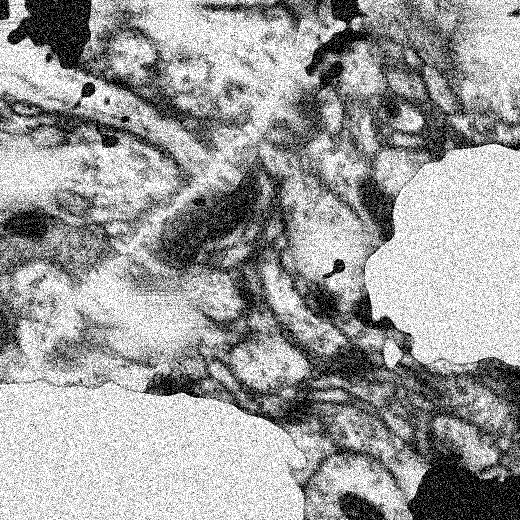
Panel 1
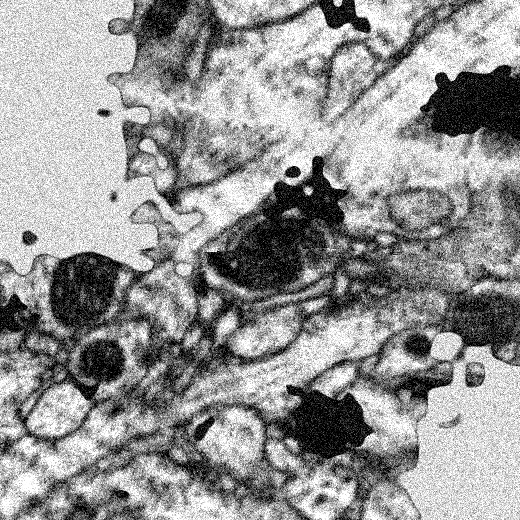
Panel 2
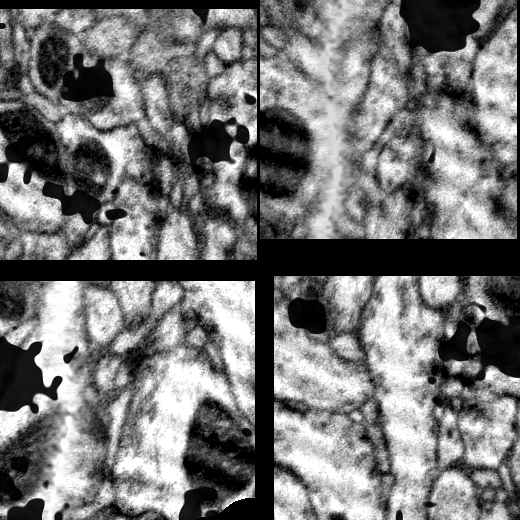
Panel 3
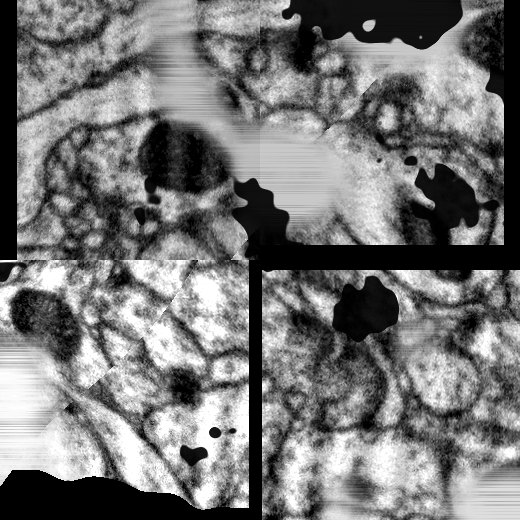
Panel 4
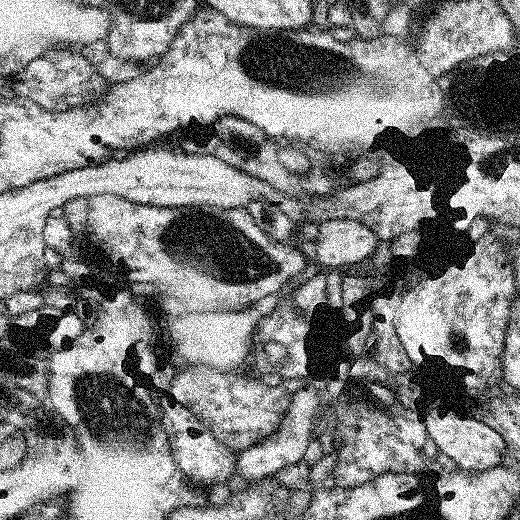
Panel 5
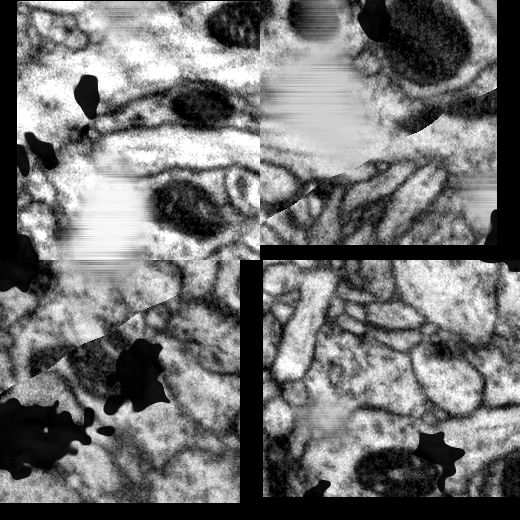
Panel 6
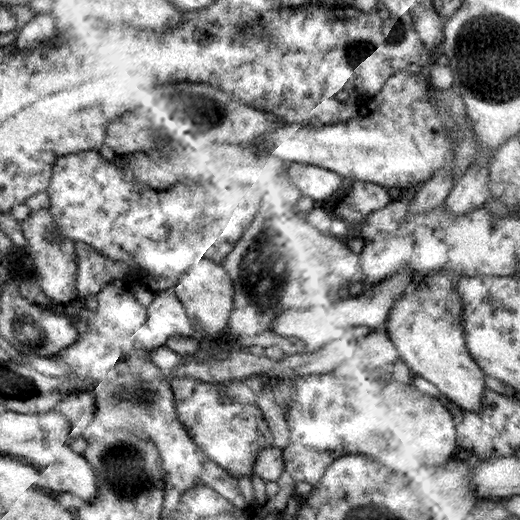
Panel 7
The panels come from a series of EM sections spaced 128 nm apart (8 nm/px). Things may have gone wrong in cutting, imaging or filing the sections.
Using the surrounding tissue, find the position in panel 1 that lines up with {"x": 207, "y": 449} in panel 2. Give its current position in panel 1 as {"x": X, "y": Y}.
{"x": 290, "y": 386}

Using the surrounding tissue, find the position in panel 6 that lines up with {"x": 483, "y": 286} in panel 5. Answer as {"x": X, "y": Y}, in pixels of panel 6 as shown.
{"x": 453, "y": 231}

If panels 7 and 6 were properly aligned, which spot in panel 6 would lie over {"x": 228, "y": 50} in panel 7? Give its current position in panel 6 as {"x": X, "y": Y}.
{"x": 216, "y": 42}

